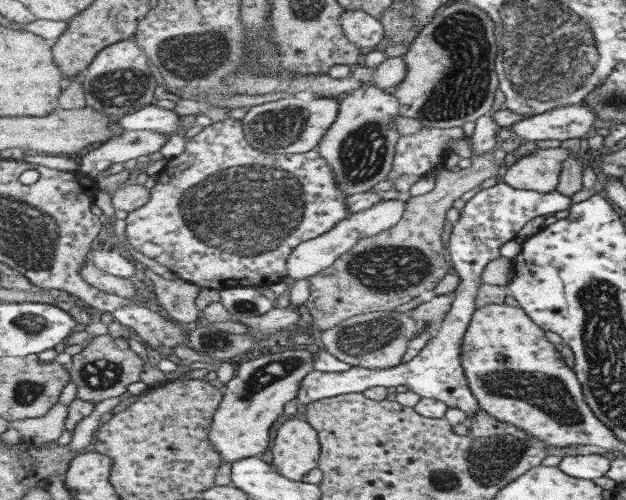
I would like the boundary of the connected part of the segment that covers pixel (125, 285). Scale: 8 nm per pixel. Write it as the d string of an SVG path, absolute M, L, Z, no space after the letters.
M87 260L87 264L83 265L83 278L87 282L95 285L95 288L107 294L115 294L123 296L123 298L133 298L137 294L137 288L131 280L123 280L120 276L115 276L95 265L93 260Z

